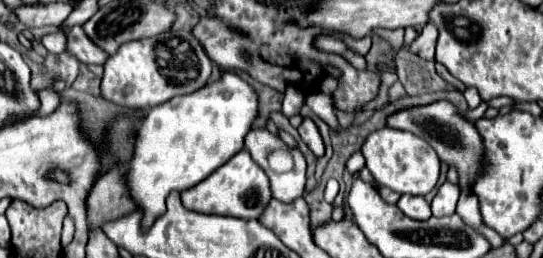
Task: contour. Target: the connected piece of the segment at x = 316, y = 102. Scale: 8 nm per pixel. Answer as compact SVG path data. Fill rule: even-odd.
M312 92L306 95L306 104L319 118L329 125L332 131L341 130L341 126L333 110L333 100L330 95Z

